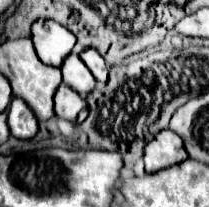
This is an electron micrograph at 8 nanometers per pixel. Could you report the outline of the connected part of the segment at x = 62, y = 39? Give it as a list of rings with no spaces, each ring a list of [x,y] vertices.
[[[37,20],[31,30],[37,56],[49,66],[59,66],[75,46],[75,36],[55,20]]]

